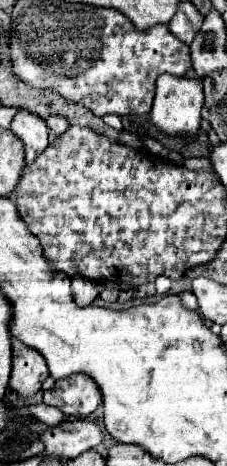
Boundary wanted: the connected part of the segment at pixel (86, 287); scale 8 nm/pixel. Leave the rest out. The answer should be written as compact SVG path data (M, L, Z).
M83 276L71 278L71 294L73 294L73 298L77 300L79 306L93 304L93 300L99 296L99 292L101 292L101 288L99 288L97 282L87 280Z

